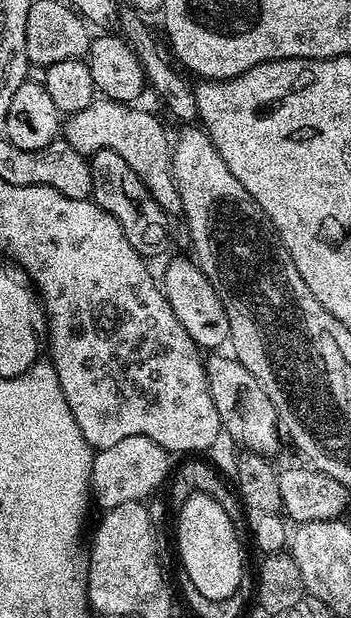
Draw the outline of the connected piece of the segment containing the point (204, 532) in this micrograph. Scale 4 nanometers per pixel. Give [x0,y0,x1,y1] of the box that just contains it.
[178,492,246,602]

